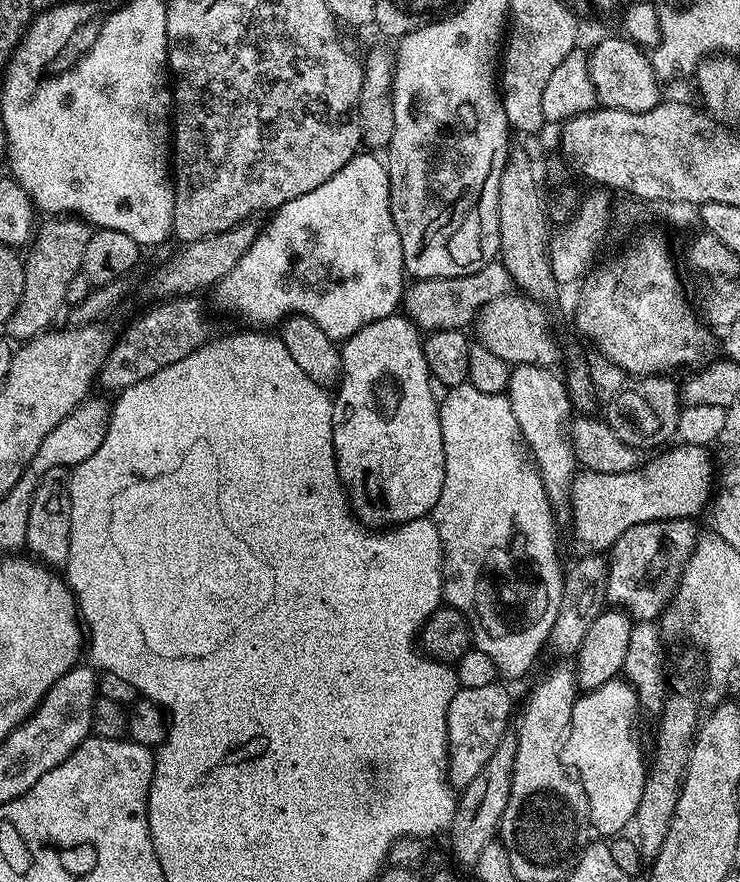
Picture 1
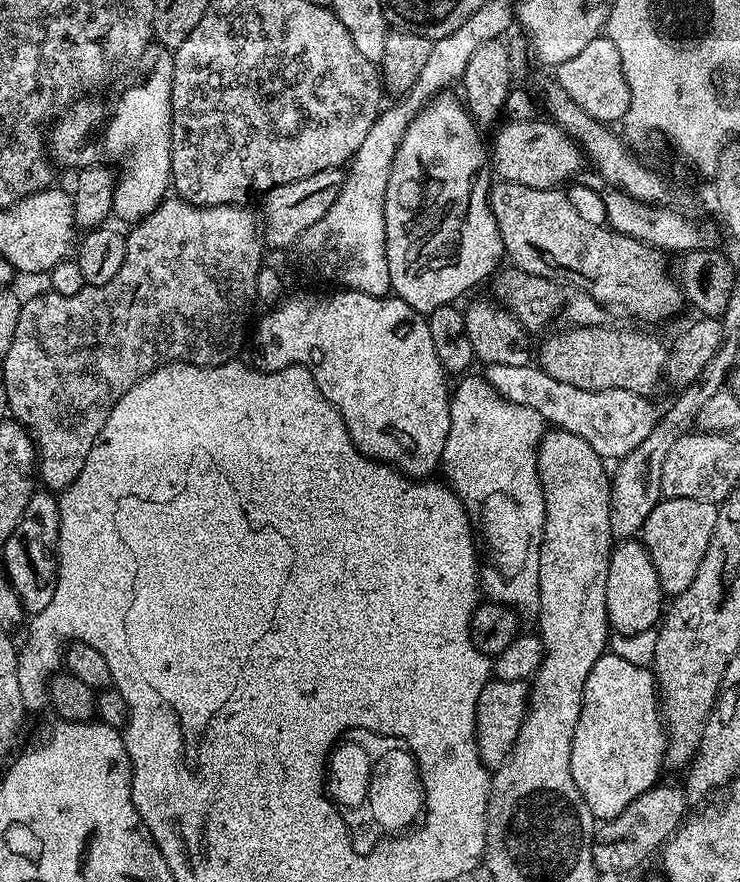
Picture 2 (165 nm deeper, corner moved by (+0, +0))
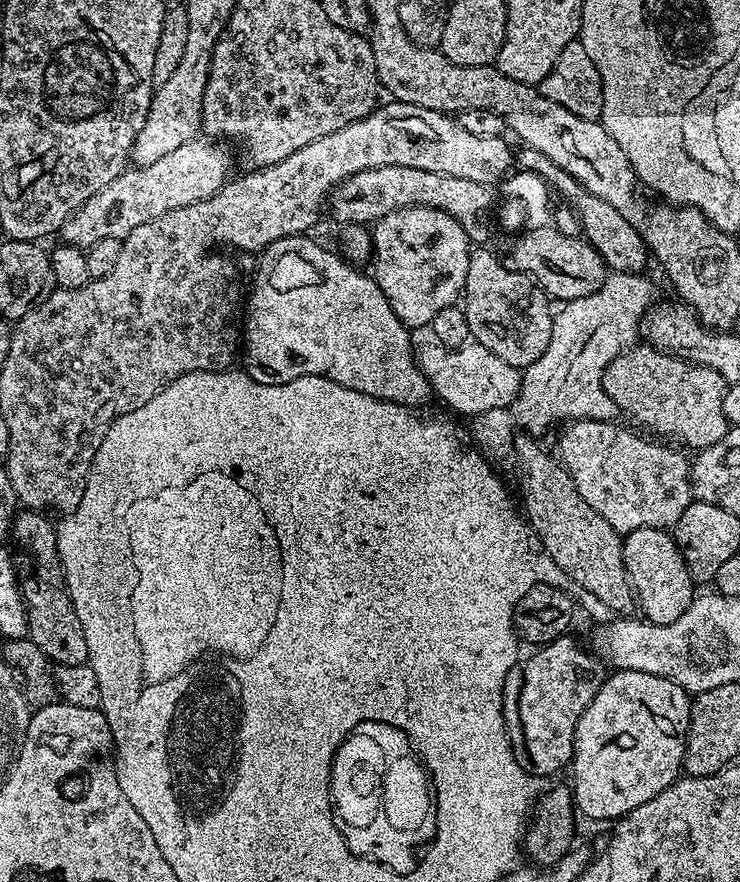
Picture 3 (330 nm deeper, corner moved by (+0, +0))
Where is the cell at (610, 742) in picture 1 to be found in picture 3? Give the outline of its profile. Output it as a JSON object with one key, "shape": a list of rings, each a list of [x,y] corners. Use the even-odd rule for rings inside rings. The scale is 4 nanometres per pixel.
{"shape":[[[638,670],[613,671],[586,706],[582,718],[578,718],[574,734],[570,791],[579,815],[581,812],[592,820],[615,822],[676,783],[684,767],[691,713],[692,700],[682,686]]]}

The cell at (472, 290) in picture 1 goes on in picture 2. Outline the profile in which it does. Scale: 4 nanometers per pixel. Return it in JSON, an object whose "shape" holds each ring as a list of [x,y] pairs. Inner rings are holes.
{"shape":[[[508,266],[495,273],[491,284],[496,291],[495,299],[509,312],[513,312],[518,322],[532,334],[542,331],[547,324],[552,324],[555,320],[560,323],[557,325],[569,328],[598,328],[609,323],[610,312],[605,305],[598,303],[590,294],[586,294],[586,290],[573,284],[565,284],[563,280],[526,274],[521,268]]]}

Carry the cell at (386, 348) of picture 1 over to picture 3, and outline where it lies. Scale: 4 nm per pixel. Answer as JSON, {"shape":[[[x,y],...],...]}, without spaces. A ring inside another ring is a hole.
{"shape":[[[301,234],[299,236],[287,236],[286,238],[278,238],[274,242],[270,242],[259,253],[260,269],[256,272],[256,277],[252,280],[252,289],[246,292],[246,311],[242,316],[242,360],[244,356],[243,371],[248,373],[250,378],[254,378],[254,382],[262,382],[263,384],[281,384],[282,382],[290,382],[294,378],[302,378],[303,376],[325,376],[330,378],[330,382],[338,382],[338,386],[346,386],[350,390],[358,390],[367,396],[373,396],[379,400],[389,400],[395,404],[406,404],[409,406],[420,406],[416,404],[424,404],[430,397],[430,389],[428,380],[424,376],[418,363],[417,353],[412,352],[412,340],[410,330],[398,318],[398,314],[394,314],[394,310],[390,306],[390,302],[386,298],[386,294],[382,294],[382,290],[378,287],[375,279],[367,271],[361,270],[357,265],[344,259],[339,251],[331,252],[328,248],[323,248],[316,240],[311,240],[311,235]]]}

